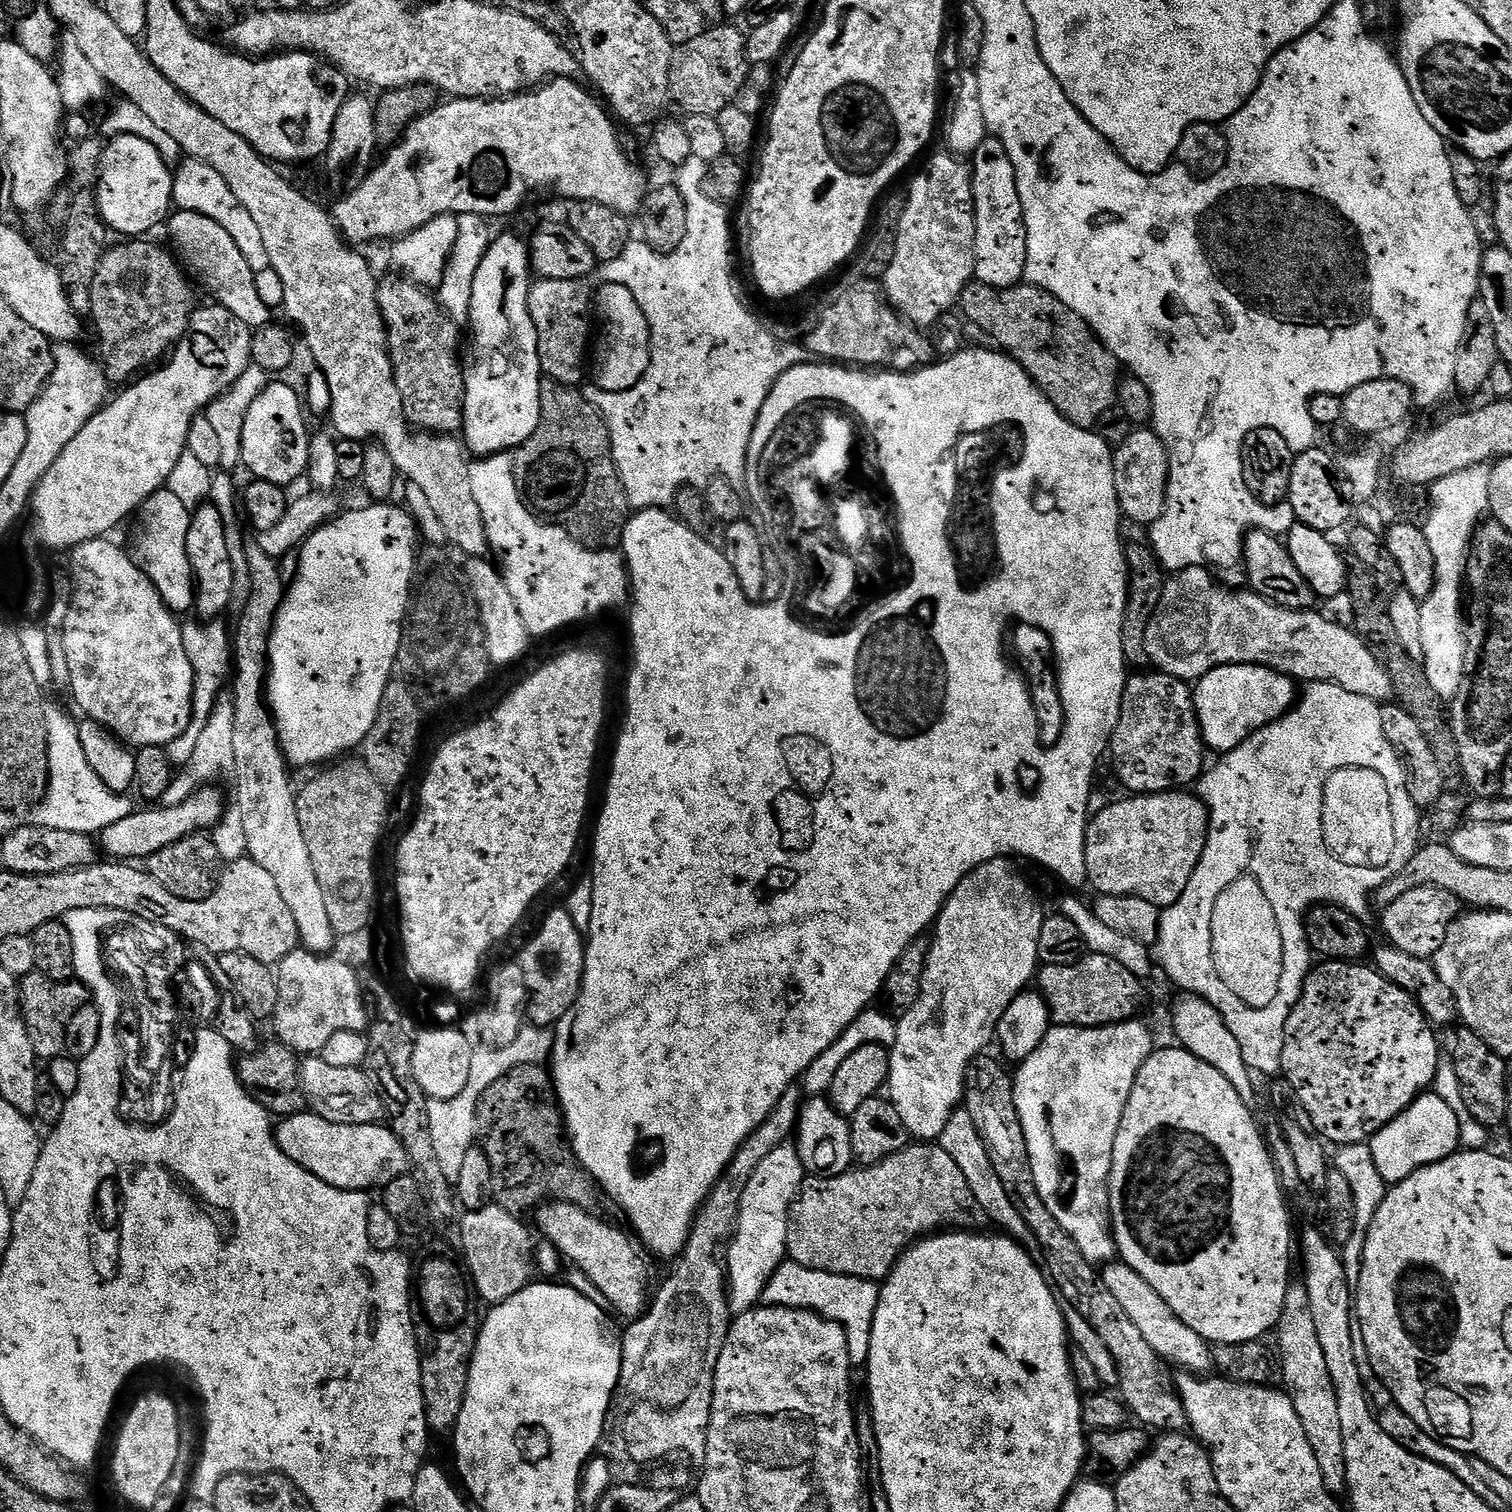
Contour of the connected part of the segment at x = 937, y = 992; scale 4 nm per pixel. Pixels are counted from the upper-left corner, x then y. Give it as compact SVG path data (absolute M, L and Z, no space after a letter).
M997 858L978 866L962 882L958 882L956 889L950 894L950 898L944 903L944 908L939 916L936 917L934 933L936 937L926 948L924 957L924 973L920 978L920 987L914 999L907 1005L904 1017L899 1017L896 1026L896 1040L892 1043L890 1049L890 1074L886 1085L887 1095L890 1097L893 1106L898 1110L898 1118L906 1126L909 1137L916 1142L936 1142L939 1141L942 1130L946 1130L946 1122L961 1107L964 1098L964 1079L968 1073L968 1067L972 1065L973 1060L985 1051L988 1043L996 1040L996 1027L1010 1002L1020 995L1033 983L1034 977L1038 972L1040 959L1038 958L1038 934L1042 934L1042 922L1046 918L1046 912L1040 909L1040 904L1036 901L1036 896L1032 893L1032 888L1026 881L1020 877L1020 872L1015 868L1013 861L1008 858Z

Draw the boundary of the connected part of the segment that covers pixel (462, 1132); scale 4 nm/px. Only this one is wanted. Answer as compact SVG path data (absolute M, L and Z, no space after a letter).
M525 1026L521 1028L518 1038L514 1038L514 1042L510 1042L510 1046L501 1048L484 1046L473 1051L470 1062L470 1082L466 1082L466 1090L462 1090L462 1094L458 1094L458 1098L429 1100L430 1138L434 1138L434 1154L438 1154L438 1162L442 1165L442 1174L446 1174L449 1182L456 1181L458 1170L462 1170L462 1161L466 1159L468 1151L477 1143L476 1107L482 1094L486 1094L486 1090L490 1090L490 1086L494 1086L494 1082L498 1082L498 1078L510 1074L510 1070L514 1070L518 1066L547 1065L552 1059L552 1047L555 1041L552 1028Z

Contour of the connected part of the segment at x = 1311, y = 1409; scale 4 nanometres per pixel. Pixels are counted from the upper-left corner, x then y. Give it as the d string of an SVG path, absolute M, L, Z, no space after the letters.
M1303 1282L1289 1283L1286 1302L1274 1336L1280 1339L1278 1364L1282 1369L1282 1380L1284 1376L1288 1383L1288 1397L1292 1400L1294 1410L1298 1410L1298 1418L1302 1418L1306 1442L1310 1442L1310 1450L1314 1450L1314 1458L1318 1458L1318 1470L1322 1470L1322 1478L1329 1492L1343 1493L1346 1488L1346 1454L1342 1425L1338 1418L1338 1398L1334 1394L1330 1370L1326 1370L1326 1357L1322 1355L1322 1346L1314 1330L1314 1314L1310 1314L1310 1298Z

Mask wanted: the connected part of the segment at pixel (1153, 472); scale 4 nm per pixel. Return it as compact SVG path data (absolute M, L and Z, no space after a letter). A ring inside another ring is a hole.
M1132 430L1115 445L1112 454L1114 486L1125 521L1151 526L1164 509L1164 485L1168 482L1168 455L1151 430ZM1145 431L1145 432L1144 432Z

